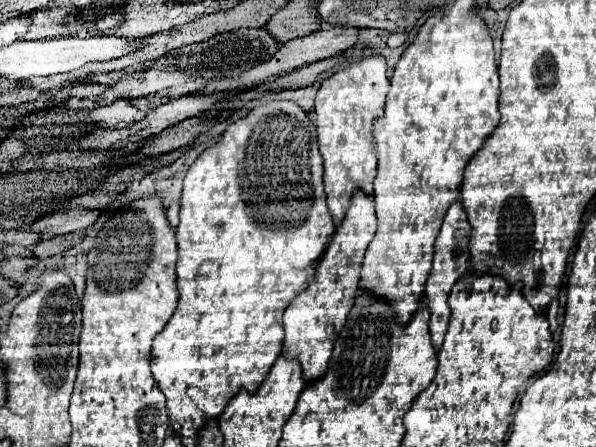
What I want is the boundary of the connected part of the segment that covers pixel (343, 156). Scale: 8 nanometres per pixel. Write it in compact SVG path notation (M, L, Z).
M365 47L363 53L365 55L361 55L343 71L323 79L315 97L317 143L325 163L325 193L335 225L343 221L349 207L349 197L355 189L373 193L373 179L377 173L371 121L381 113L389 91L387 61L383 55L375 55L373 47Z

